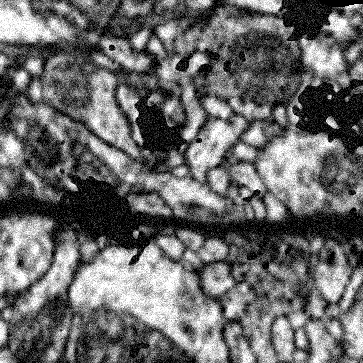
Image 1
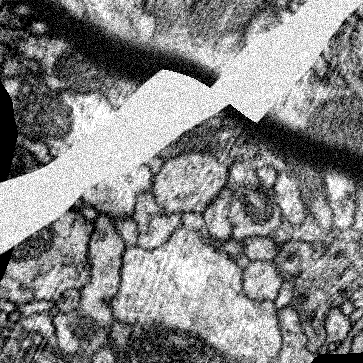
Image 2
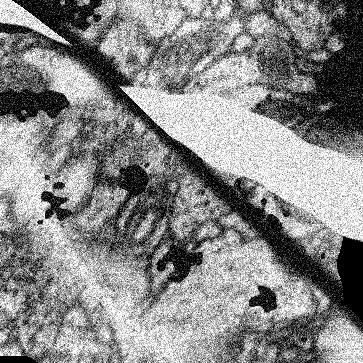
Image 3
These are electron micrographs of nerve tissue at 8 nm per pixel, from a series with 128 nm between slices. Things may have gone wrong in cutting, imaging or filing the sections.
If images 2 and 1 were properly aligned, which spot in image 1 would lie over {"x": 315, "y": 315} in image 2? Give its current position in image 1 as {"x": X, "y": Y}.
{"x": 264, "y": 333}

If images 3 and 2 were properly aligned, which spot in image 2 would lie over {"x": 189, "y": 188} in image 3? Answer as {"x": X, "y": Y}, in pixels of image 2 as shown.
{"x": 205, "y": 170}

